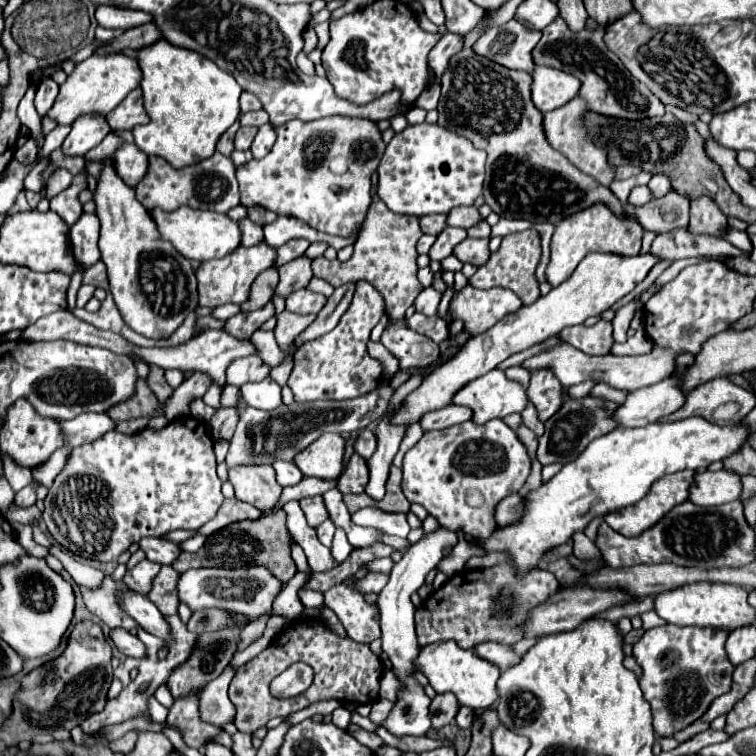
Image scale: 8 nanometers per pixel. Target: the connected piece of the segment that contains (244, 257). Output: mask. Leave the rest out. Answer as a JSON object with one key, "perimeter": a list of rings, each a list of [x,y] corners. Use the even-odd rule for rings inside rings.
{"perimeter":[[[266,242],[252,246],[252,248],[244,248],[238,246],[232,254],[228,254],[226,258],[220,260],[210,260],[210,262],[202,262],[196,276],[198,276],[198,294],[200,294],[200,306],[208,306],[208,308],[216,308],[222,304],[242,304],[248,300],[250,294],[250,286],[254,282],[254,278],[264,272],[266,268],[272,266],[276,256],[276,250],[270,248]]]}

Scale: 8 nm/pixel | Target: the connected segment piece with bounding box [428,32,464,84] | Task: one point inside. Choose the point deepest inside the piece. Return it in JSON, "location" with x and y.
{"location":[440,55]}

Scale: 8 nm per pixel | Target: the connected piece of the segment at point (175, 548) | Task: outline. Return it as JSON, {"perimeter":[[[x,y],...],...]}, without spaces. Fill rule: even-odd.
{"perimeter":[[[142,538],[138,546],[140,550],[144,550],[150,562],[158,562],[158,564],[172,564],[182,552],[179,544],[170,542],[166,538]]]}

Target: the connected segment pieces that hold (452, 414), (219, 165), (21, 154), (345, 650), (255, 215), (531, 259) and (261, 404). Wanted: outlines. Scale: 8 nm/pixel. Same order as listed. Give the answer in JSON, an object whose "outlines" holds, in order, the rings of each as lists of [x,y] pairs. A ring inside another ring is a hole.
{"outlines":[[[[446,406],[442,410],[434,410],[430,414],[424,414],[420,424],[424,430],[442,430],[442,428],[450,428],[456,424],[462,424],[466,420],[472,418],[472,410],[468,406]]],[[[216,152],[206,162],[196,166],[188,166],[184,170],[174,170],[168,162],[158,156],[148,158],[148,172],[138,182],[136,198],[144,208],[162,208],[166,212],[178,210],[180,206],[190,206],[198,210],[214,210],[214,212],[228,212],[230,208],[240,204],[236,168],[224,154]]],[[[28,138],[26,144],[16,150],[14,160],[20,160],[22,164],[32,164],[36,160],[36,142],[32,138]]],[[[302,620],[292,622],[292,628],[286,628],[282,636],[268,646],[262,654],[246,662],[230,682],[230,700],[236,706],[236,728],[240,732],[252,734],[260,726],[264,726],[270,718],[288,716],[296,710],[306,708],[318,700],[338,700],[350,704],[372,704],[378,698],[378,680],[382,674],[380,658],[370,650],[368,644],[358,644],[350,638],[338,638],[336,634],[328,632],[322,620]],[[294,662],[304,662],[314,670],[312,686],[288,700],[278,700],[270,694],[270,682],[284,672]]],[[[250,208],[250,210],[248,210],[248,214],[250,214],[248,218],[250,218],[252,222],[260,224],[260,226],[266,226],[266,224],[272,224],[272,222],[274,222],[274,220],[278,218],[278,216],[274,214],[274,212],[268,212],[268,210],[262,210],[262,208],[254,208],[254,210]]],[[[526,230],[526,232],[518,232],[518,234],[510,234],[502,240],[502,246],[496,254],[490,256],[490,260],[486,262],[486,266],[480,266],[476,270],[476,274],[468,280],[470,286],[474,288],[508,288],[512,290],[524,304],[532,304],[538,300],[540,290],[538,290],[538,282],[534,276],[534,270],[540,262],[540,240],[538,240],[538,232],[536,230]]],[[[266,376],[262,382],[248,382],[244,384],[242,388],[242,396],[244,396],[244,402],[252,408],[258,408],[258,410],[274,410],[282,404],[282,398],[280,398],[280,386],[270,378]]]]}

